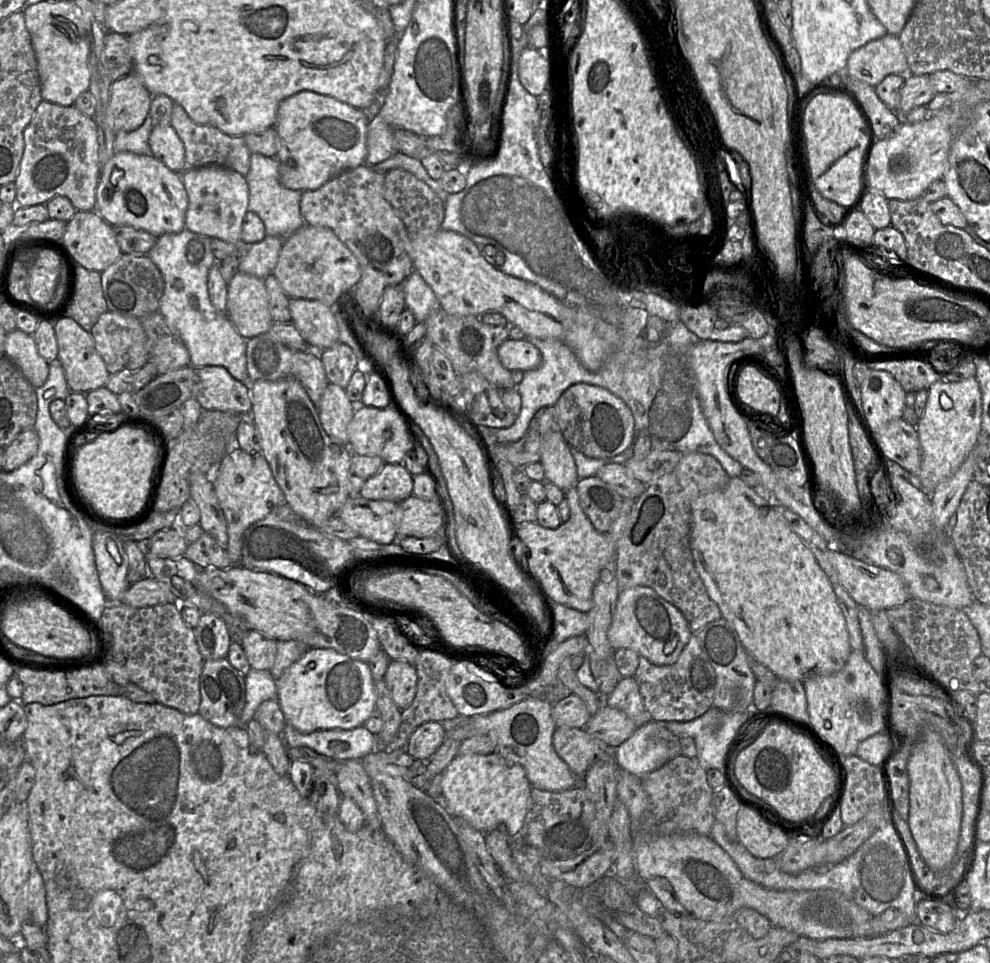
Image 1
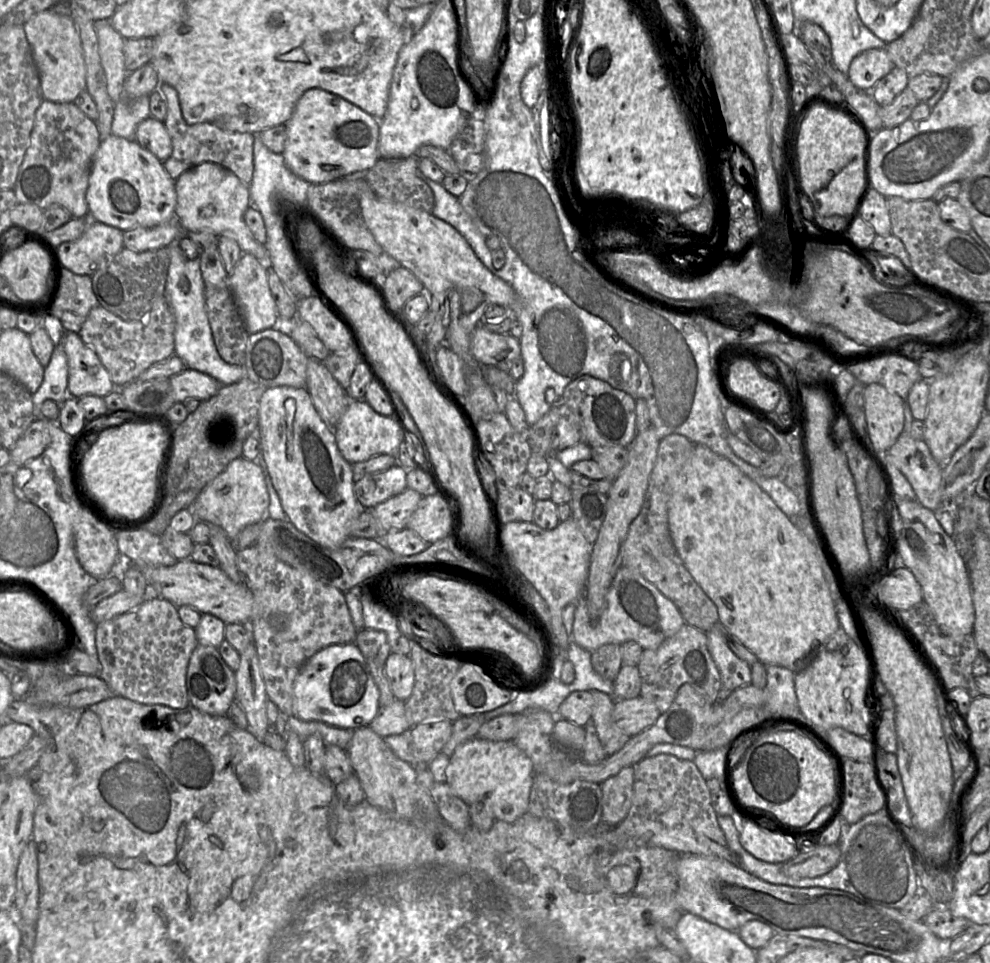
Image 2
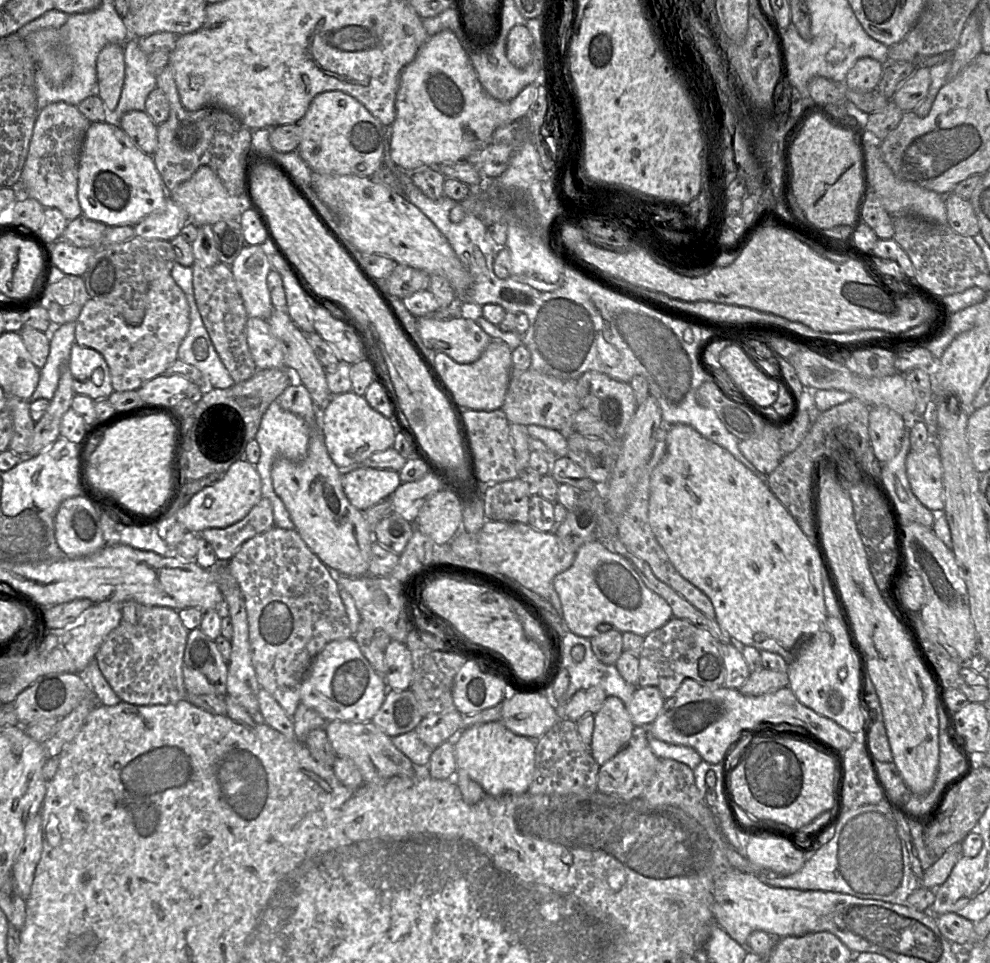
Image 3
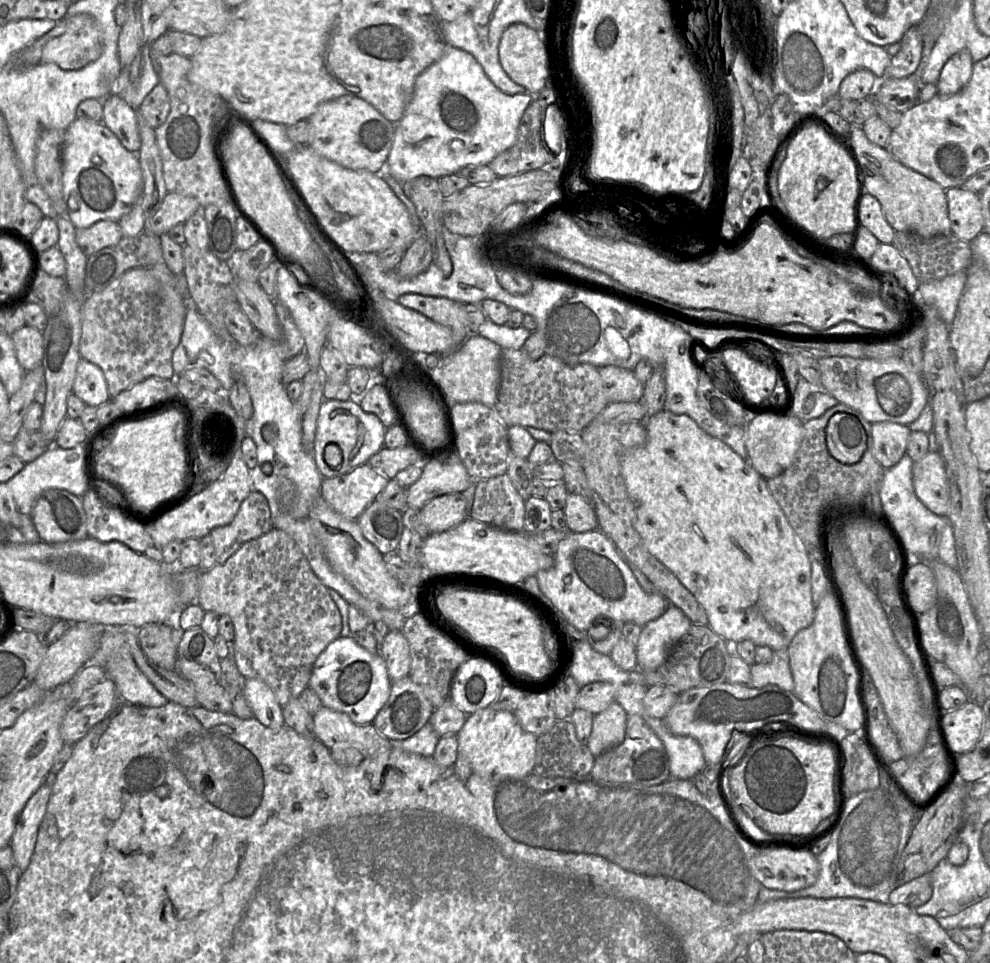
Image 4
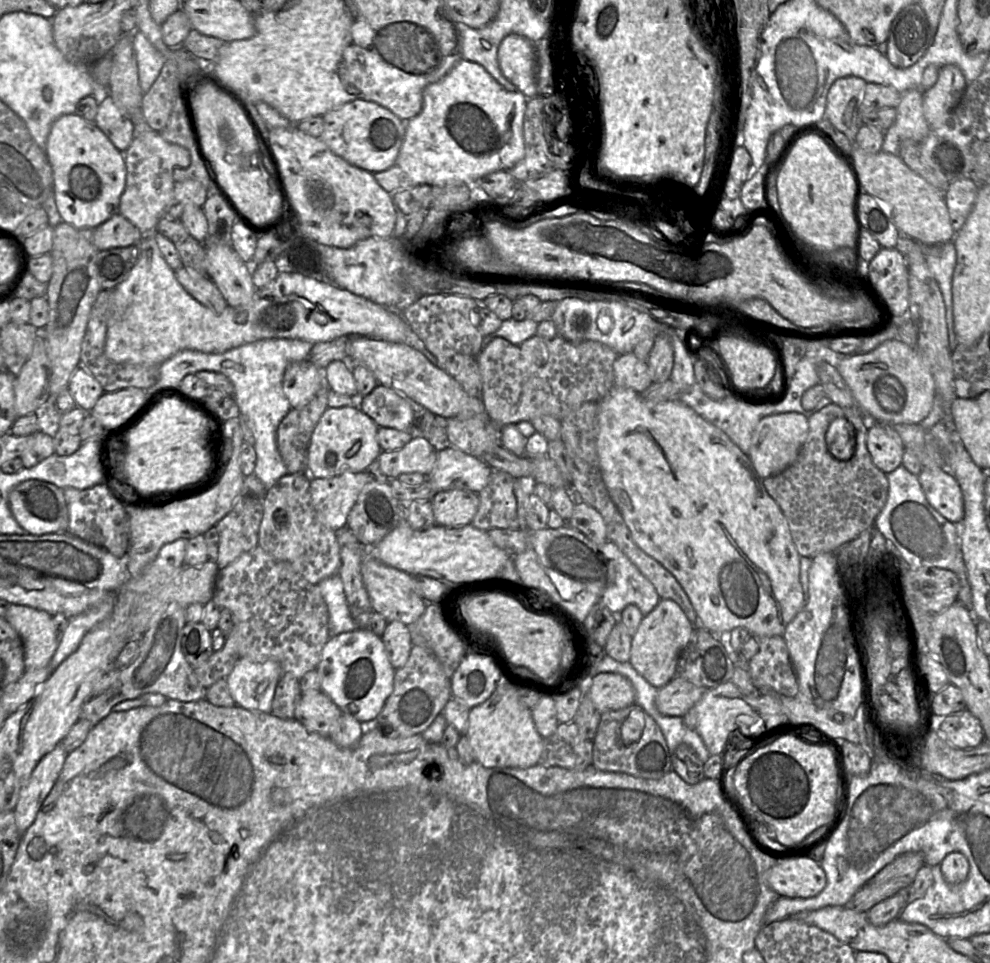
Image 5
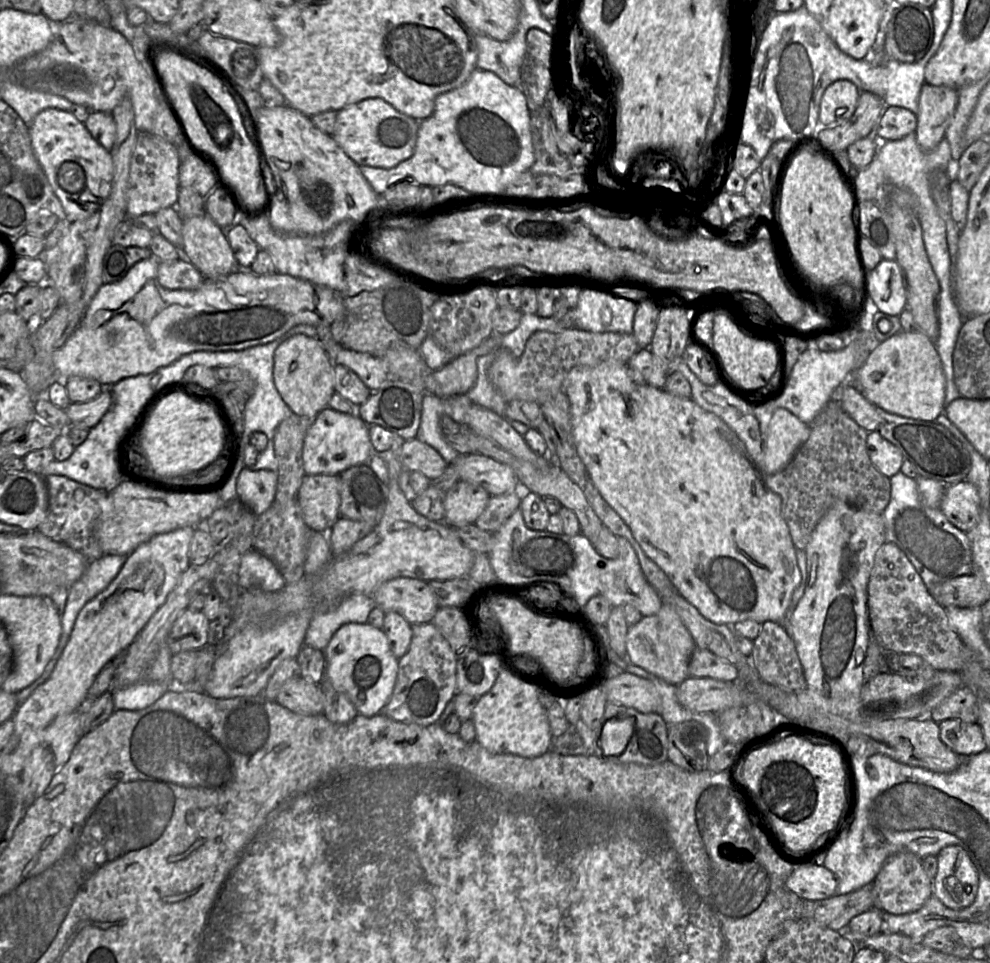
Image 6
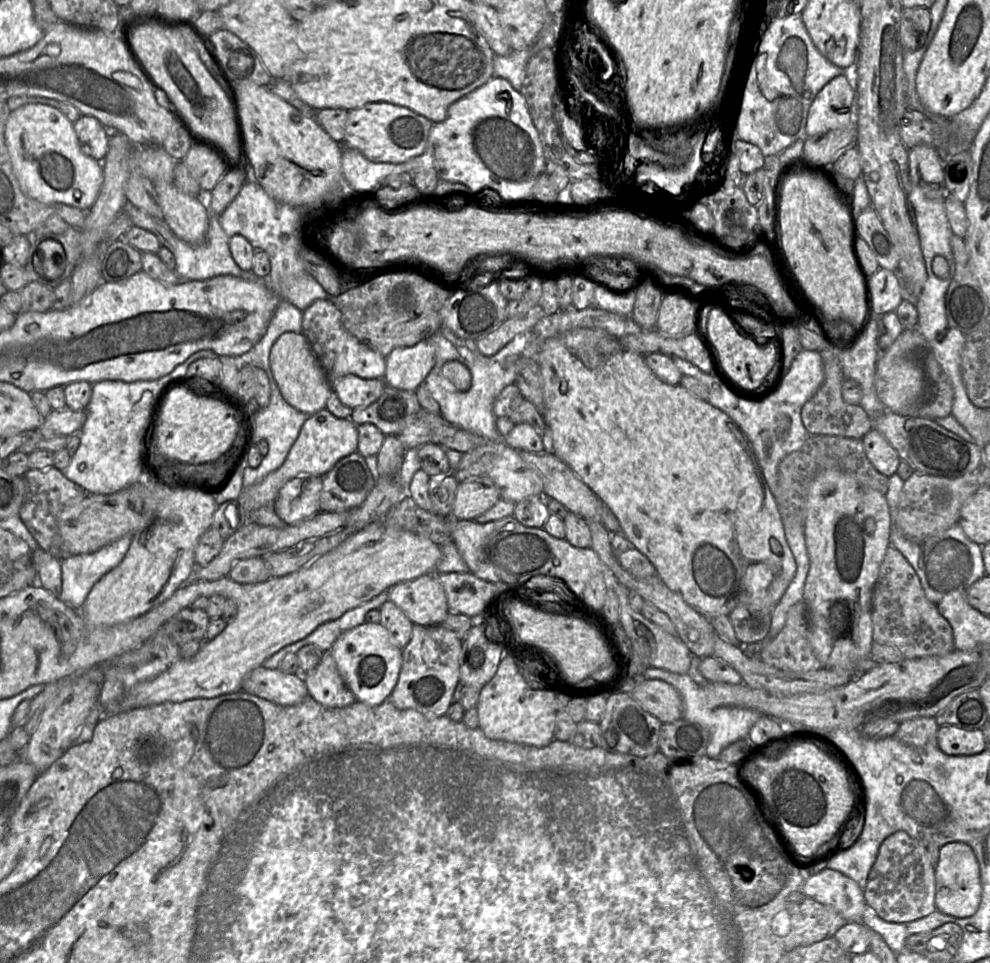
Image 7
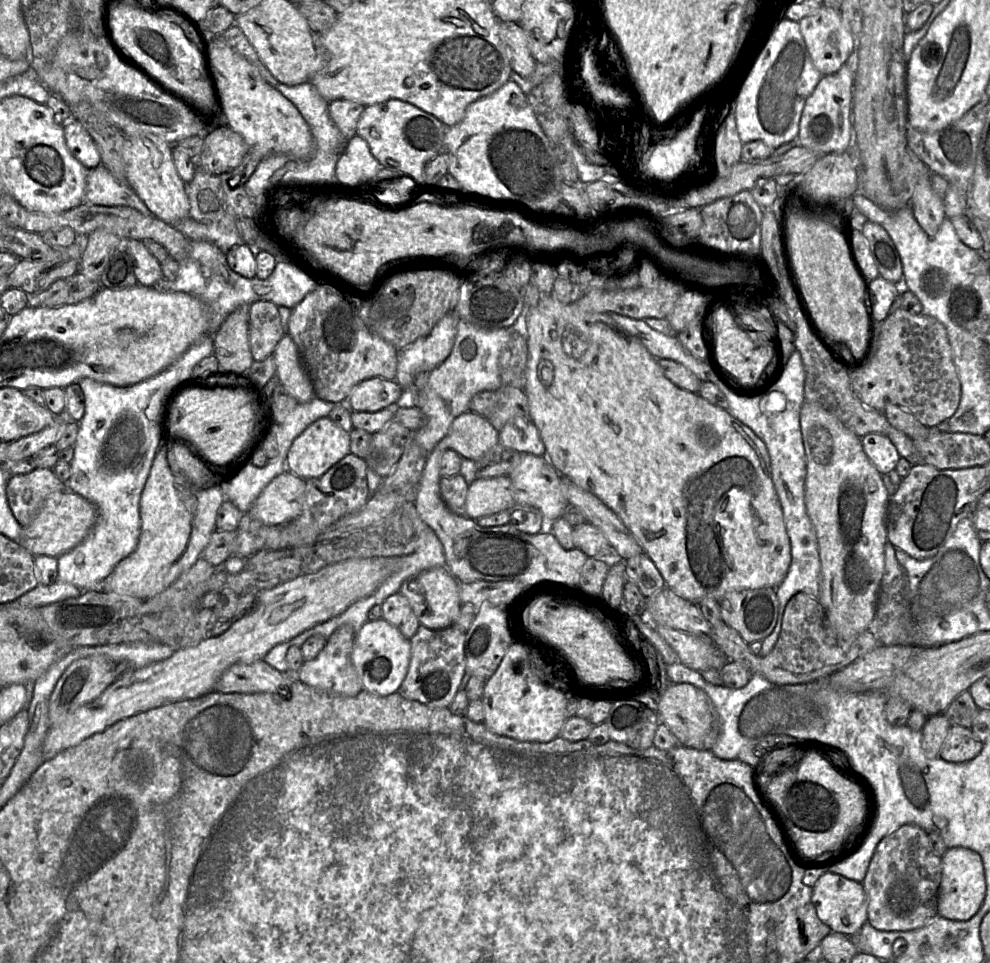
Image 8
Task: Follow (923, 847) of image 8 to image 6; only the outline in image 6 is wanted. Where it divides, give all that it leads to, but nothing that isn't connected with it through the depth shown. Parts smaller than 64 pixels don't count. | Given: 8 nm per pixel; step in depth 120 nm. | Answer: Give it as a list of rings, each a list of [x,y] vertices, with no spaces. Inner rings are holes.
[[[900,852],[890,856],[872,883],[873,908],[891,914],[899,915],[917,911],[925,904],[931,895],[932,878],[926,874],[922,865],[922,859],[910,852]]]

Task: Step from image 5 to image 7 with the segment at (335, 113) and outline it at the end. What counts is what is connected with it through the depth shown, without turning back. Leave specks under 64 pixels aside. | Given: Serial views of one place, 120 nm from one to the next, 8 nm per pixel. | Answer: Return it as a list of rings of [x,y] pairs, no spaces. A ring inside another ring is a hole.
[[[387,102],[367,103],[348,111],[343,147],[361,152],[372,162],[398,164],[421,155],[433,123],[409,108]]]

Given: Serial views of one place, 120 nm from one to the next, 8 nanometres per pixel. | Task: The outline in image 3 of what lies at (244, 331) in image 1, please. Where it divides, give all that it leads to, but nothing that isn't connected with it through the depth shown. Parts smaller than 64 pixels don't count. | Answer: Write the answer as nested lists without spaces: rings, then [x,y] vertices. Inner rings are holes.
[[[266,244],[245,245],[230,267],[247,315],[267,320],[272,314],[274,307],[267,286],[267,276],[272,268]]]

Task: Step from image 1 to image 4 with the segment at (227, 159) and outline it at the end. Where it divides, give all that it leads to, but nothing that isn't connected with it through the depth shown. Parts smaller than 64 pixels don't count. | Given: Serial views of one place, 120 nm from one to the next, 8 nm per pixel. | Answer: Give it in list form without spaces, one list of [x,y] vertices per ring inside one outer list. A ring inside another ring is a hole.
[[[150,50],[150,58],[160,82],[166,88],[170,100],[170,112],[166,121],[155,129],[155,137],[162,161],[163,177],[168,192],[194,197],[202,207],[217,202],[229,202],[236,207],[236,193],[232,186],[221,153],[221,144],[229,130],[242,120],[237,112],[218,95],[190,82],[188,74],[192,61],[175,52],[157,55]]]

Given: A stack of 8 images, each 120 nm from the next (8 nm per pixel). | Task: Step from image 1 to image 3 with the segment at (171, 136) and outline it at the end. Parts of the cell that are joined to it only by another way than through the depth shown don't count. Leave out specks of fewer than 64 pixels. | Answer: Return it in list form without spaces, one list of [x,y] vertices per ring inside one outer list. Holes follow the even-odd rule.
[[[131,110],[119,121],[120,127],[144,153],[153,155],[158,144],[158,125],[146,111]]]

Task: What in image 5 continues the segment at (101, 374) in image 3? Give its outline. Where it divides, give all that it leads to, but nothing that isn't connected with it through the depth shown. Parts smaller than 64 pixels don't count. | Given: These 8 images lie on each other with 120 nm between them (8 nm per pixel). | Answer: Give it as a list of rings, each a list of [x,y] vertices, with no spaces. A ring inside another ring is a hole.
[[[82,366],[78,367],[72,374],[68,390],[77,406],[86,412],[92,410],[97,400],[105,392],[99,381]]]

